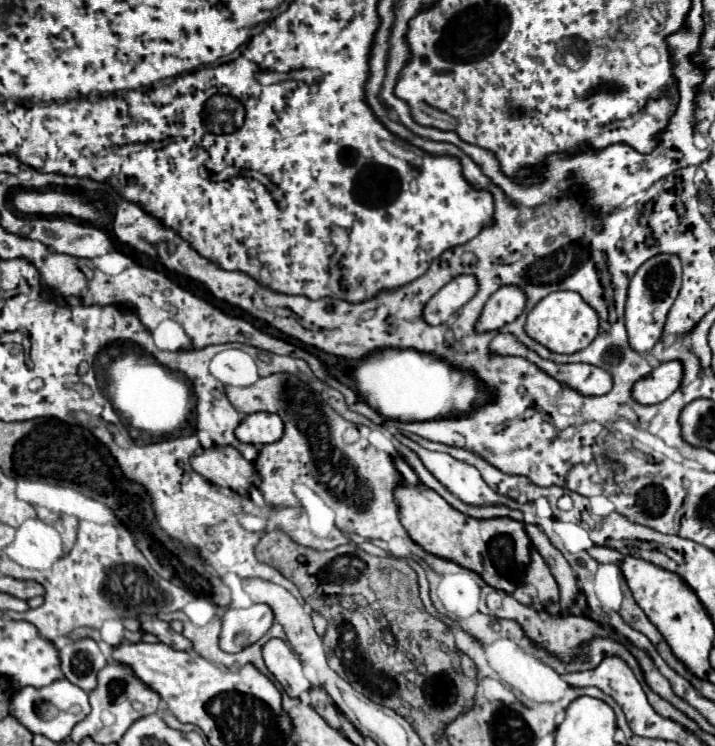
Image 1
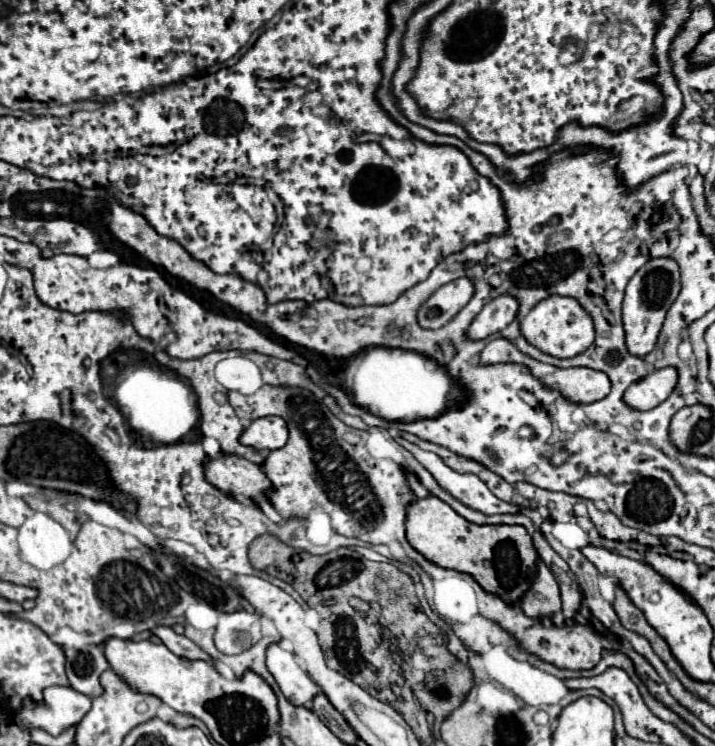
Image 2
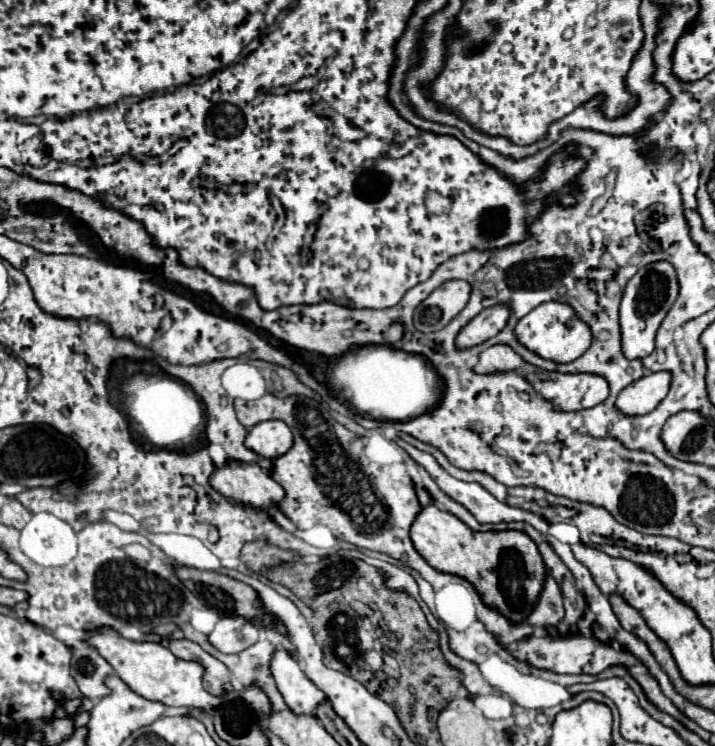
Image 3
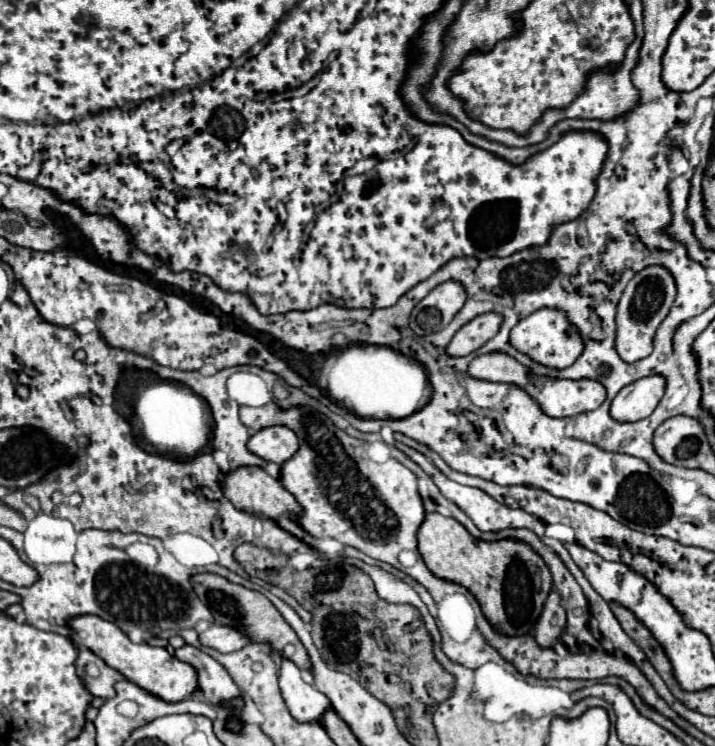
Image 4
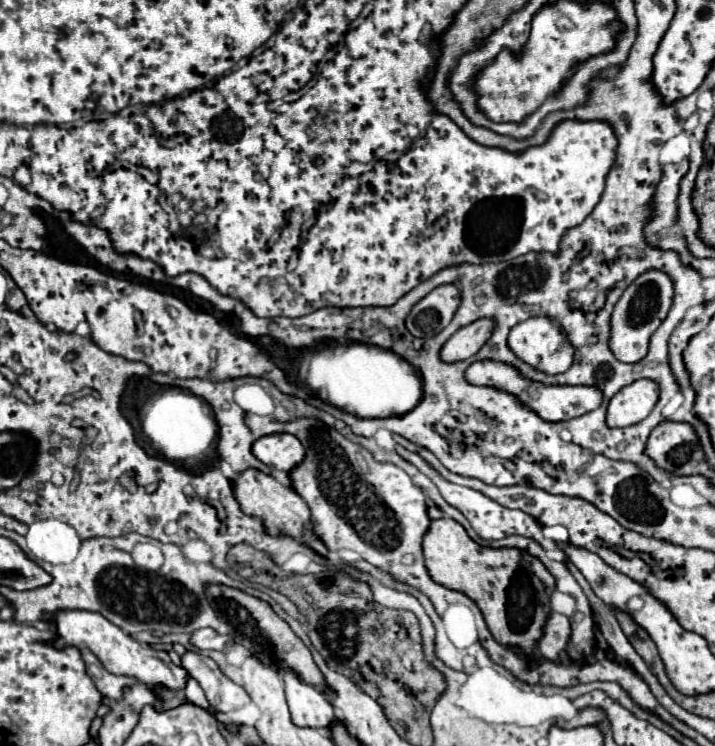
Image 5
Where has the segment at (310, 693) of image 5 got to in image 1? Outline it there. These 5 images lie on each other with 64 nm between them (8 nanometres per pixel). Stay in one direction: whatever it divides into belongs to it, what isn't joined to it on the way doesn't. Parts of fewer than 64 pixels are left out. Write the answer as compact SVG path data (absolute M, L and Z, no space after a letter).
M272 638L262 646L262 656L268 670L282 684L282 688L292 696L300 698L302 692L310 690L310 682L306 680L298 656L288 648L288 644L280 638Z

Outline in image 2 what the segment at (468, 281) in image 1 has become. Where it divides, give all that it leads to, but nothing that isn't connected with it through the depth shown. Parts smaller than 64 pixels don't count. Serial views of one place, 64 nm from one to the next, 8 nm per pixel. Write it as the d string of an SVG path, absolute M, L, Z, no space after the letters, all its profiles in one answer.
M458 278L438 288L418 310L418 324L422 328L442 328L450 322L474 296L470 278Z

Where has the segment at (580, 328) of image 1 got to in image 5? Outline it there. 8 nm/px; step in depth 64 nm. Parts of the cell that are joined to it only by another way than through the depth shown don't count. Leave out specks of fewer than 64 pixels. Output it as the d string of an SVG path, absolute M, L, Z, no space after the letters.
M532 316L520 324L516 324L512 330L510 330L510 336L508 336L508 346L512 348L512 352L522 358L524 362L528 362L530 366L542 370L542 372L548 372L548 374L560 374L560 372L566 372L572 362L574 362L574 348L570 344L570 340L564 336L564 332L560 330L560 326L548 318L548 316Z

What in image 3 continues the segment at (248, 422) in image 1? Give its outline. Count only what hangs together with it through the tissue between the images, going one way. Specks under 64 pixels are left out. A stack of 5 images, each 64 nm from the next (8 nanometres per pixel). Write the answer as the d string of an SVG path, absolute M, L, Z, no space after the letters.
M264 420L252 426L244 440L244 446L272 460L290 450L292 430L282 420Z

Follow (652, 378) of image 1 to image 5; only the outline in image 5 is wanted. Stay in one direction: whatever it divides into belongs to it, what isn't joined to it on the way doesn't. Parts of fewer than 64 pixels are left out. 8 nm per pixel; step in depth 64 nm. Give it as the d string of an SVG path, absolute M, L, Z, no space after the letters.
M636 380L624 386L610 400L606 416L608 426L624 428L638 424L652 412L658 398L660 398L660 388L654 380Z

